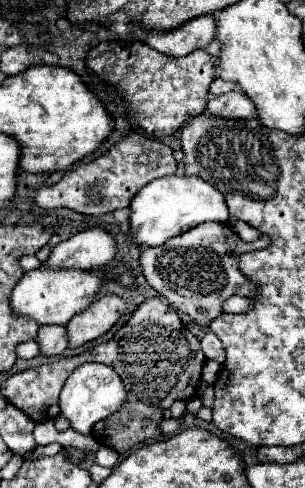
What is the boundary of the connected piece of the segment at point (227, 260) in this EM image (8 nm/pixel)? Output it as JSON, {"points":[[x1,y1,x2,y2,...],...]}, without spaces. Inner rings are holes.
{"points":[[199,224,173,240,157,248,147,248,139,262,143,276,147,278,149,286,155,288,175,310,185,312,191,316,193,322,201,326,209,326,213,318,221,314,221,304,231,296,255,296,255,284,245,280,245,276,237,268,237,254,253,252,269,246,269,236,261,234,253,242,243,242,235,230,227,224],[227,250,235,254,229,256]]}

